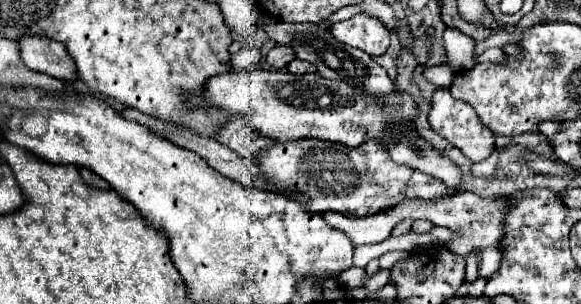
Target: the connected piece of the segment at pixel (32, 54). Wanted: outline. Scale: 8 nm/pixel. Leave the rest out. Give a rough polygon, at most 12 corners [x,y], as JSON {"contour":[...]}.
{"contour":[[39,35],[21,37],[29,69],[63,81],[77,77],[61,43]]}

